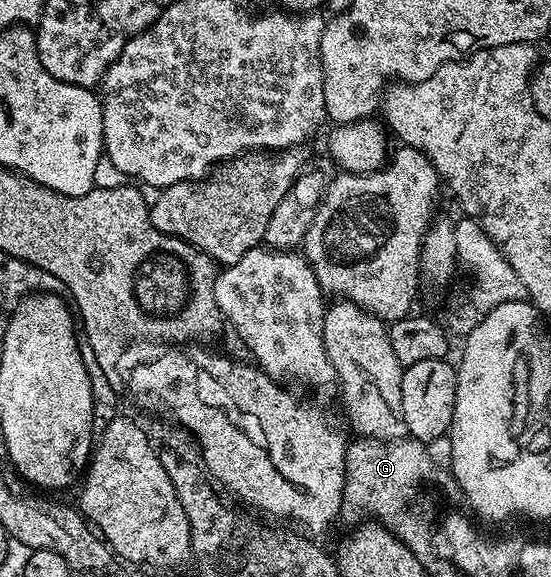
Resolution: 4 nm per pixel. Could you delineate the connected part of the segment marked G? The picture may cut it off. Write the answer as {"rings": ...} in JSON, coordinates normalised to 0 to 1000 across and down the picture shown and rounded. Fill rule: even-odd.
{"rings":[[[644,756],[632,764],[626,783],[626,846],[623,847],[623,872],[615,882],[615,898],[632,905],[632,913],[642,915],[668,898],[686,901],[693,910],[726,932],[737,946],[748,953],[766,955],[766,946],[784,945],[786,919],[775,913],[775,905],[760,898],[753,884],[746,884],[751,870],[760,870],[768,856],[797,856],[806,849],[811,856],[826,856],[833,841],[822,827],[817,813],[804,813],[788,802],[770,768],[759,766],[750,757],[721,759],[713,766],[693,766],[682,759],[661,759]]]}

